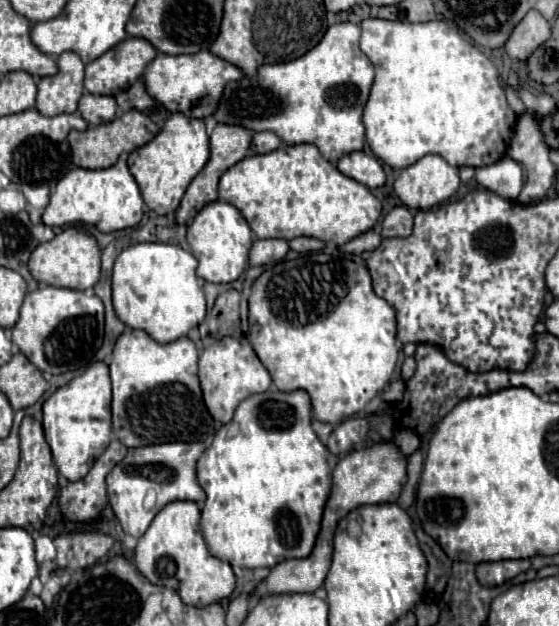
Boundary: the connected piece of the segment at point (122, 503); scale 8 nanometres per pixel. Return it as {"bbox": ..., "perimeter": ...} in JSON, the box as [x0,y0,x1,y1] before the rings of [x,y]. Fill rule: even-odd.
{"bbox":[107,442,205,538],"perimeter":[[[169,442],[169,444],[131,448],[127,452],[125,460],[121,460],[121,464],[117,464],[107,476],[109,504],[127,534],[135,538],[143,536],[147,526],[155,518],[155,514],[169,502],[205,500],[205,492],[199,486],[195,476],[195,464],[203,454],[203,450],[205,450],[205,444],[201,442],[193,442],[193,444]]]}

